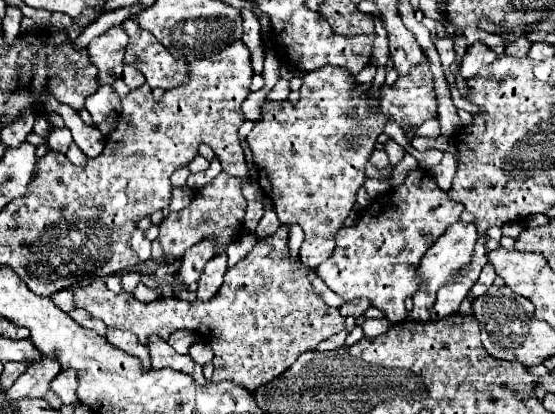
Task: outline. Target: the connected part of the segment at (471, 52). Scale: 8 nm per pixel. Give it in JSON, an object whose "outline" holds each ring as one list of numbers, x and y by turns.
{"outline":[[475,42,473,46,467,48,467,53,463,56,461,76,463,78,475,76,481,68,491,64,496,58,496,53,487,44]]}

